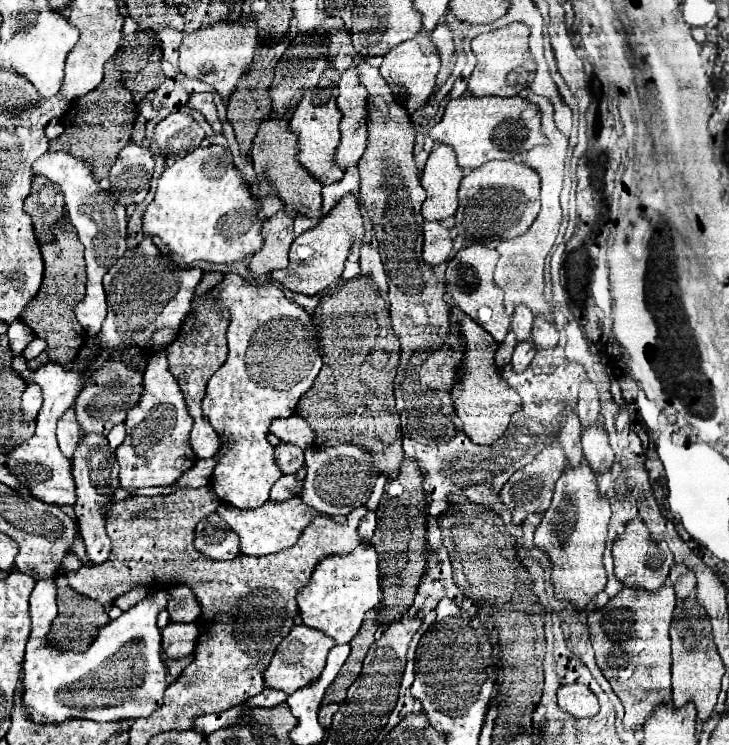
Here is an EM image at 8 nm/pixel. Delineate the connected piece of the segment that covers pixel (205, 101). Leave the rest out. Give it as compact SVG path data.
M209 92L207 94L195 94L195 96L189 98L187 106L201 112L203 118L209 122L209 126L213 128L213 132L221 134L221 122L217 118L217 108L213 104L213 94L209 94Z

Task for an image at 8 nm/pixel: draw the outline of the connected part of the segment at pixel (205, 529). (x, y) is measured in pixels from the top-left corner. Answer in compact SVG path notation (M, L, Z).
M211 514L197 524L193 544L197 552L211 560L231 560L239 554L237 534L233 534L217 514Z

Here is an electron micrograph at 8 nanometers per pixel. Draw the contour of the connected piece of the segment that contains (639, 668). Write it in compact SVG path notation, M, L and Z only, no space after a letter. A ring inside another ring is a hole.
M665 584L657 592L623 588L613 600L607 602L605 608L599 608L587 616L597 666L625 706L623 728L643 728L653 708L671 702L669 624L673 610L675 592L673 586Z

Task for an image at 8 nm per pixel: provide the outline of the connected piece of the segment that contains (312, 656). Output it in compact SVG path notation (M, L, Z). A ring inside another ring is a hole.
M305 624L293 626L289 636L283 638L283 642L279 644L277 652L273 654L271 664L267 666L267 670L263 674L265 684L271 688L277 688L277 690L283 690L287 694L293 694L295 690L311 684L323 672L325 658L333 646L335 646L335 642L331 638L327 638L323 632L309 628Z

